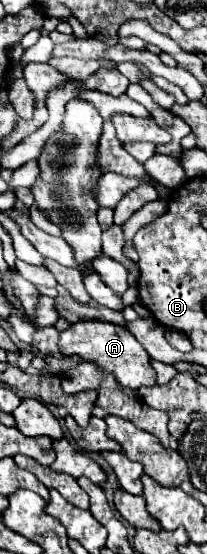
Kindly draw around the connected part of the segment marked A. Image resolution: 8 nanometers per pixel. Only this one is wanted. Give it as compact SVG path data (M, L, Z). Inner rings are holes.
M80 320L62 332L60 352L66 356L78 354L84 360L92 360L92 362L100 364L104 370L112 372L118 378L118 382L126 388L138 390L142 386L154 386L156 384L156 372L150 366L148 352L132 336L132 332L128 332L126 328L120 328L116 324L100 322L100 320Z

